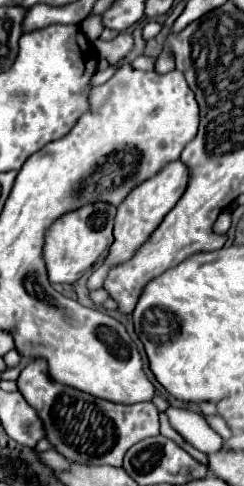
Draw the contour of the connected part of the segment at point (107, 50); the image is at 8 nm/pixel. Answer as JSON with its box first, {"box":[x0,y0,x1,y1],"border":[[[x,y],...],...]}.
{"box":[94,33,134,65],"border":[[[118,33],[118,37],[112,39],[112,41],[96,39],[94,47],[98,49],[100,57],[104,57],[112,65],[116,65],[120,59],[124,59],[134,49],[134,37],[130,33]]]}

